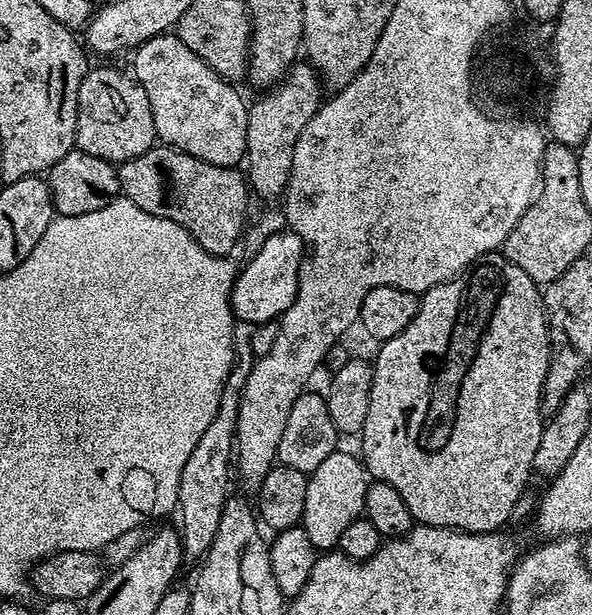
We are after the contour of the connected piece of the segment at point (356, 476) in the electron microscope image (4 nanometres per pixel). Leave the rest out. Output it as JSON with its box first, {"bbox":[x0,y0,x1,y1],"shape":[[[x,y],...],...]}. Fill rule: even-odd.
{"bbox":[302,451,369,551],"shape":[[[337,451],[310,473],[305,487],[305,511],[302,529],[309,535],[316,550],[331,551],[338,546],[341,531],[349,527],[358,517],[364,516],[363,504],[367,494],[369,474],[360,458],[351,453]]]}

